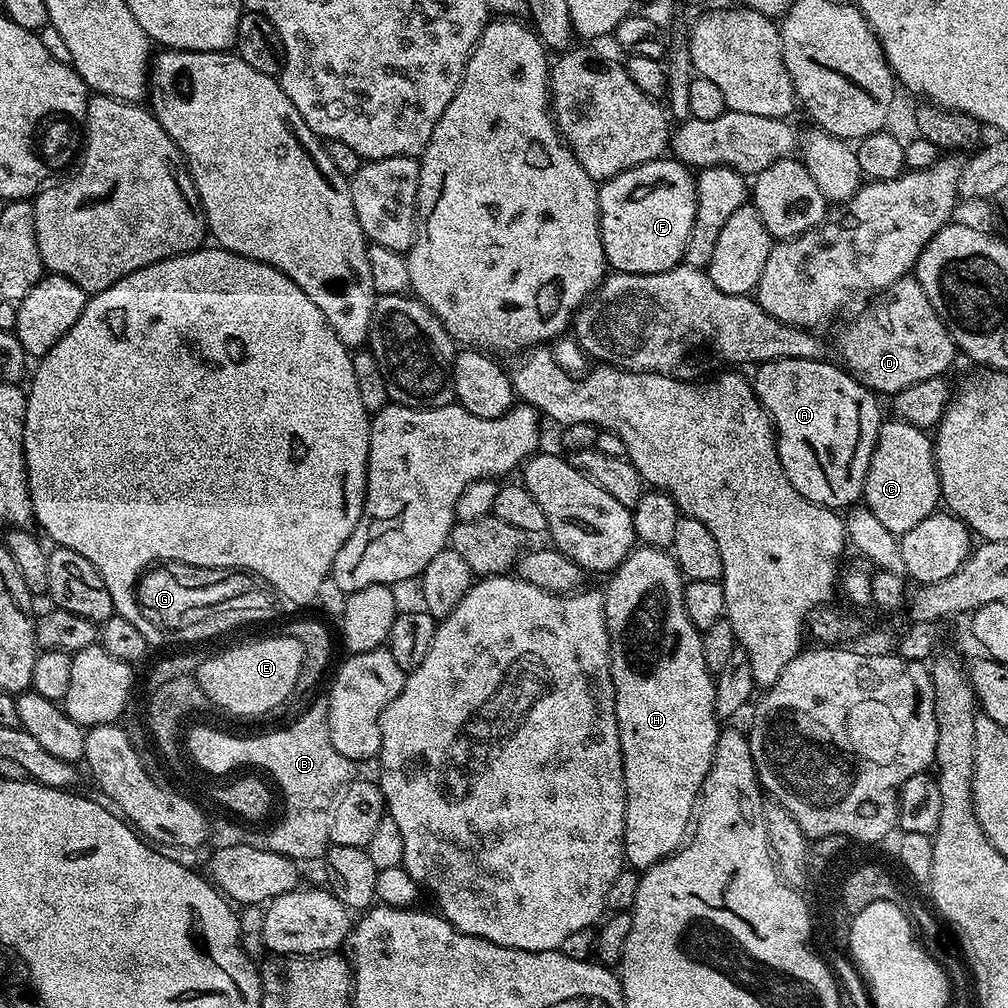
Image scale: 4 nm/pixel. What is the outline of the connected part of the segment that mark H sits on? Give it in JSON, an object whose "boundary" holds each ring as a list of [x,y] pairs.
{"boundary":[[[647,546],[633,547],[622,563],[607,577],[608,588],[604,593],[604,617],[608,627],[608,653],[612,655],[612,681],[614,682],[614,698],[616,699],[616,721],[618,722],[618,738],[624,763],[624,858],[633,869],[643,870],[654,866],[659,860],[665,860],[685,843],[698,808],[700,788],[704,785],[706,774],[712,765],[716,743],[722,731],[722,724],[715,712],[714,674],[706,666],[706,658],[702,655],[702,633],[690,622],[690,614],[686,614],[684,601],[684,585],[680,567],[671,551]]]}

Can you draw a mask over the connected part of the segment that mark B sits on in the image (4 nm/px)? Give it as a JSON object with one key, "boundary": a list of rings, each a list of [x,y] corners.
{"boundary":[[[327,699],[314,701],[300,717],[296,716],[291,721],[287,732],[277,727],[272,732],[265,731],[264,737],[259,740],[225,739],[224,733],[222,736],[212,736],[212,744],[220,748],[220,755],[226,762],[256,760],[256,763],[272,768],[268,776],[274,781],[278,792],[280,787],[284,795],[284,813],[269,830],[266,847],[297,862],[316,860],[319,856],[321,859],[330,847],[328,835],[332,805],[344,787],[354,779],[353,761],[338,754],[338,750],[334,750],[334,742],[330,742]]]}

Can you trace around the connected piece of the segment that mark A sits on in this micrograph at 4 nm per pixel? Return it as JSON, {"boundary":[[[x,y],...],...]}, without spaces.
{"boundary":[[[827,359],[768,360],[755,369],[760,404],[772,417],[776,449],[786,478],[810,502],[848,510],[864,495],[864,479],[882,423],[877,393]]]}

